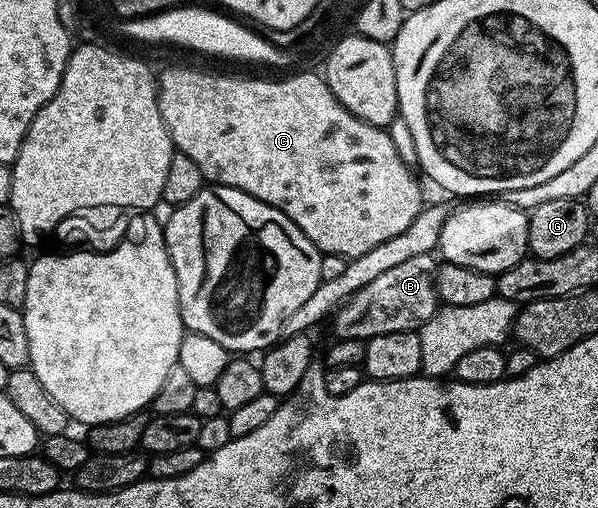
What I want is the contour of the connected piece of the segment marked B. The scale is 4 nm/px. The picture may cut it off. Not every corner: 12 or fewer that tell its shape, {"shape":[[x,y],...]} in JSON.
{"shape":[[434,253],[345,302],[352,339],[421,329],[440,308]]}

